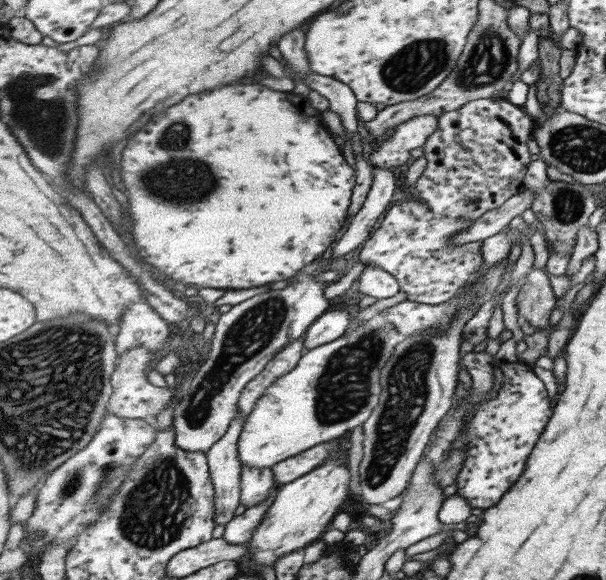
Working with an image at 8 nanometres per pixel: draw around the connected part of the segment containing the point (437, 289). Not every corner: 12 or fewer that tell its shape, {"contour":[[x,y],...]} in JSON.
{"contour":[[416,194],[359,249],[409,301],[452,301],[483,266],[475,219],[437,217]]}

